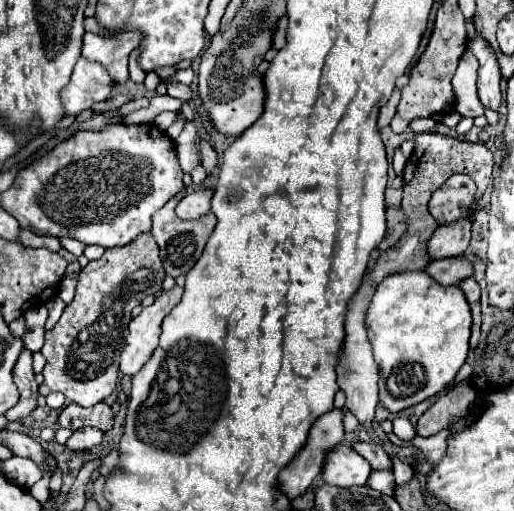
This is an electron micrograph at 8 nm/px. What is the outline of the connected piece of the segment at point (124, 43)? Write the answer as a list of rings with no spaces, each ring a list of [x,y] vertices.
[[[122,32],[114,38],[102,38],[96,34],[84,34],[82,56],[100,62],[108,74],[124,84],[128,80],[128,54],[140,44],[140,32]]]

